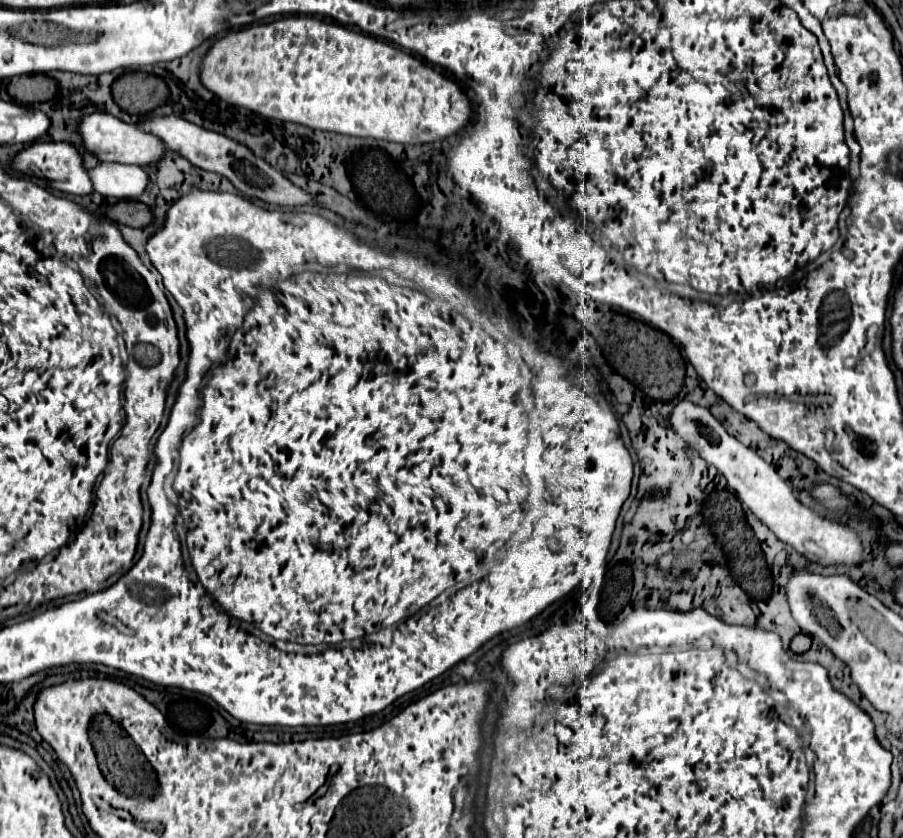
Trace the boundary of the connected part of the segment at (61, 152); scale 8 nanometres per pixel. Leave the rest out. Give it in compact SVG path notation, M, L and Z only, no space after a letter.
M39 142L39 144L31 144L29 148L25 148L23 152L19 152L13 160L13 166L17 170L21 170L23 174L33 174L37 178L45 178L51 188L67 192L67 194L91 194L91 176L89 170L83 164L83 156L77 152L77 148L69 142Z

